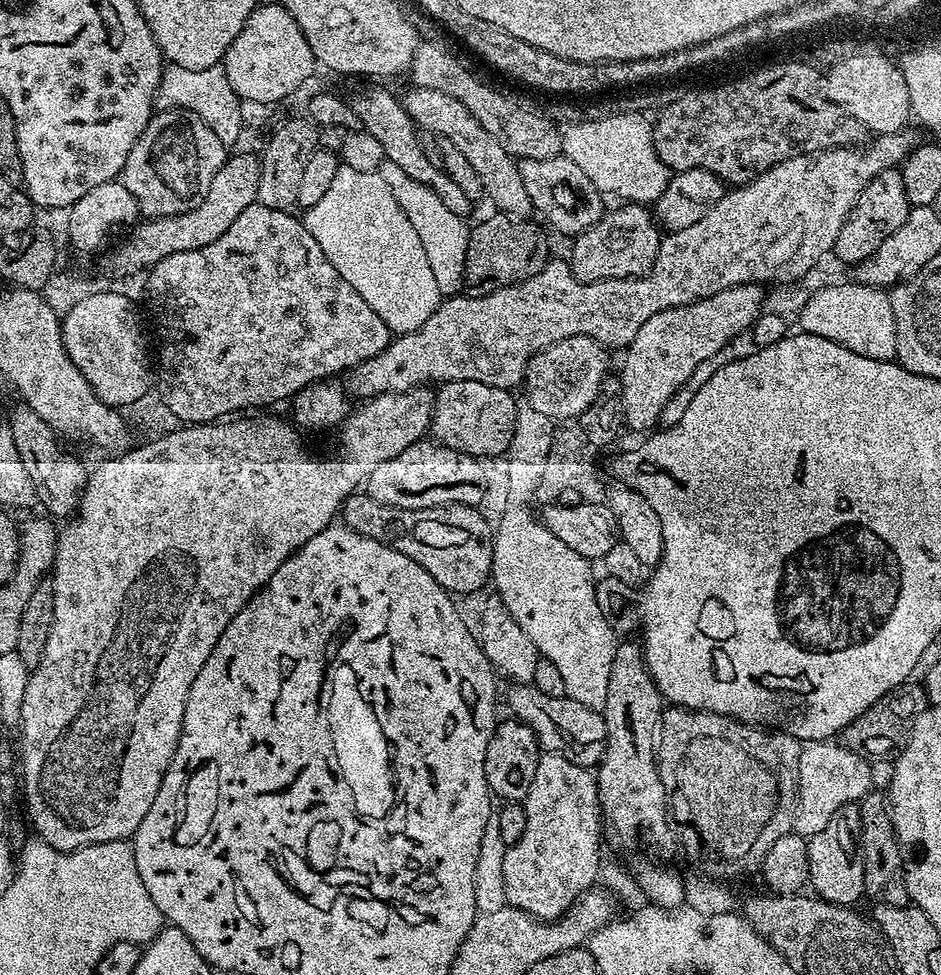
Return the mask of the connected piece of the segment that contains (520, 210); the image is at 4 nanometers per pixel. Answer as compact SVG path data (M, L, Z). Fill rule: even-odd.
M409 87L409 92L402 96L404 109L417 126L417 129L432 132L453 144L472 167L475 179L484 187L484 196L497 204L503 215L513 218L528 218L534 209L530 198L526 194L526 186L522 186L522 174L516 169L517 161L481 126L470 110L462 106L457 98L444 94L441 90Z

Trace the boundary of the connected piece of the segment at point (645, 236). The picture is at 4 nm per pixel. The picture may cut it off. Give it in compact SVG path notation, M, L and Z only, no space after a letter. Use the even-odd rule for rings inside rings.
M621 203L621 208L605 211L604 217L594 226L580 233L571 241L572 273L579 280L627 280L643 276L652 269L662 239L661 229L653 213L643 204Z

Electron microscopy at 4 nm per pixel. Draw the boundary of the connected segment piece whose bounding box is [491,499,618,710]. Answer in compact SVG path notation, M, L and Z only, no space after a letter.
M520 499L511 501L507 515L503 515L500 530L492 542L492 579L494 591L504 603L504 610L514 618L514 622L534 642L541 657L550 662L562 674L564 695L574 702L593 710L603 709L606 690L610 686L610 666L614 662L618 636L612 630L599 606L597 581L592 581L593 565L582 554L570 550L566 542L554 538L551 530L539 519L532 517L532 508Z

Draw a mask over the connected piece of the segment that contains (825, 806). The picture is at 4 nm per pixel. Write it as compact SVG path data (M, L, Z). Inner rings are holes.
M827 740L805 743L798 762L800 783L796 789L795 831L805 838L811 838L821 832L836 812L855 805L866 793L873 791L871 766L865 757L854 754L839 743Z

